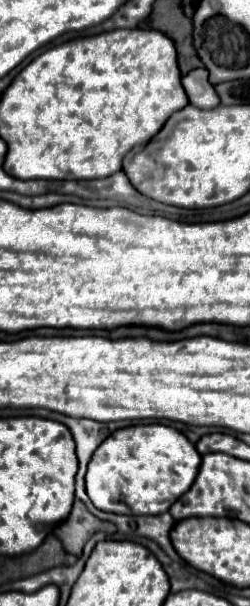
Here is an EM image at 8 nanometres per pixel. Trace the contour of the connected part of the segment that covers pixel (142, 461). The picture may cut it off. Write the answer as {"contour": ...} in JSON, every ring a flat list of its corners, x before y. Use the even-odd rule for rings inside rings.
{"contour":[[135,425,109,435,101,449,93,453,85,481,91,503,109,513,159,515,193,485,201,465,195,445,167,425]]}

